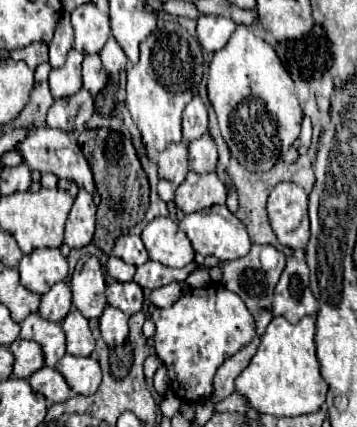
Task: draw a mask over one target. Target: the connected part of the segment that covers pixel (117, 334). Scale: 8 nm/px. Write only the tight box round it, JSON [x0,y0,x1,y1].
[100,306,128,348]

